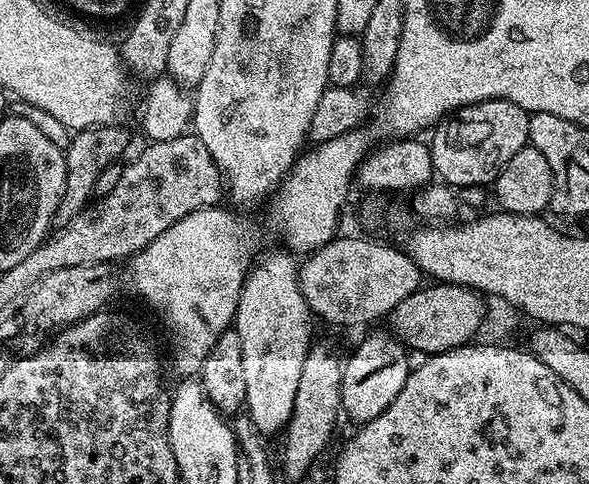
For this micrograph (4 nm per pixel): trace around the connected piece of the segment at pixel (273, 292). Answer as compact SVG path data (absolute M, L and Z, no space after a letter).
M280 250L267 252L265 259L258 258L250 267L245 276L245 287L239 297L235 320L235 330L242 339L244 375L247 380L244 406L255 421L255 429L259 429L266 437L272 437L276 431L284 432L289 426L289 418L295 405L295 392L299 390L299 377L303 374L303 361L314 338L313 327L309 324L311 312L301 292L298 260L293 260L296 258L288 250Z

